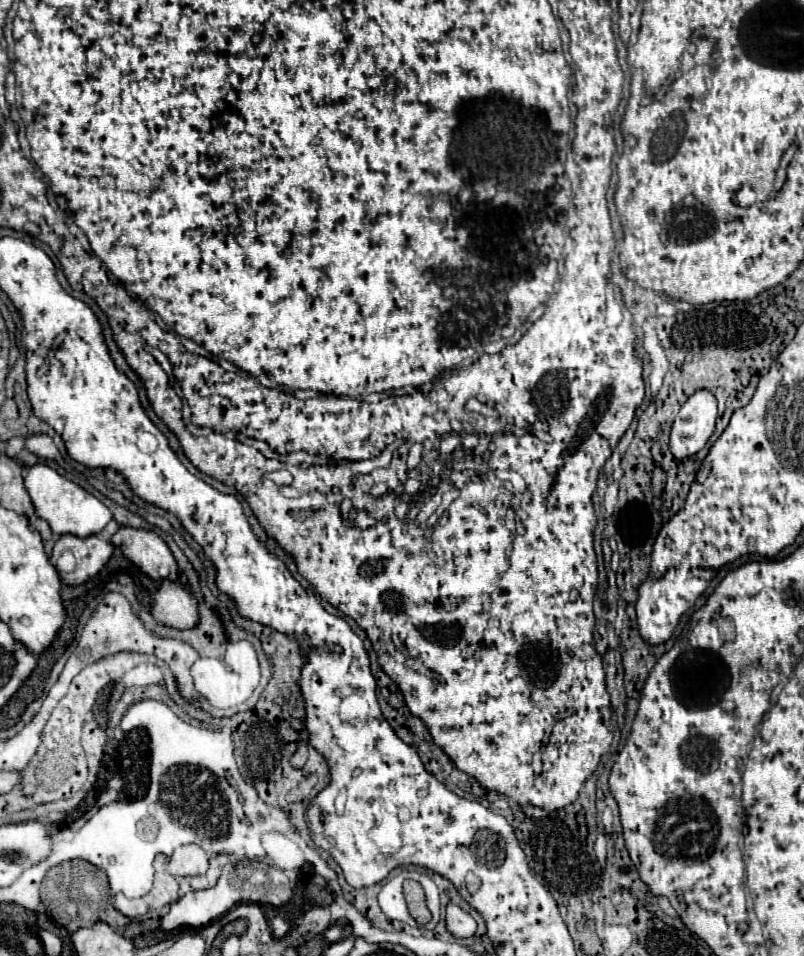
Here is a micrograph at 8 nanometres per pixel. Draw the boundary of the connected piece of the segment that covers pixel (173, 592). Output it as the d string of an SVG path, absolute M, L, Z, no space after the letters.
M163 580L159 590L153 594L153 618L171 628L187 630L193 628L199 620L197 600L187 590L187 586L171 580Z

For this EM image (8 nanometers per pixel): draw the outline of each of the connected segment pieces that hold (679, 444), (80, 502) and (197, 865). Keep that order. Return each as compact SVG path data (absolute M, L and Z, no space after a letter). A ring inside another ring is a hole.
M697 390L681 406L671 428L671 452L675 458L697 454L715 430L717 398L709 390Z
M35 464L25 472L25 488L31 496L37 516L49 524L53 534L77 534L79 538L89 538L89 534L99 534L113 518L109 508L99 502L93 494L85 492L81 486L63 478L45 464Z
M189 844L181 846L173 852L173 856L167 862L167 872L171 876L201 876L207 872L209 866L209 856L201 846Z

